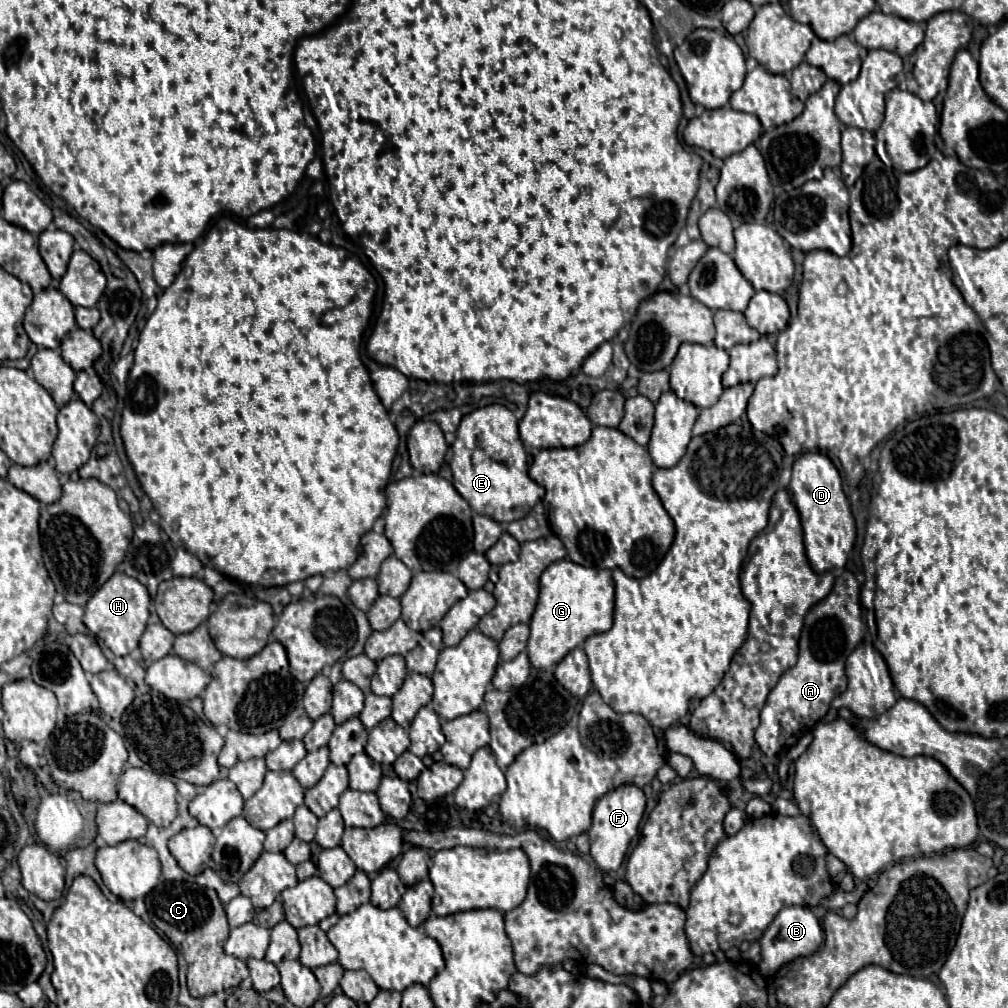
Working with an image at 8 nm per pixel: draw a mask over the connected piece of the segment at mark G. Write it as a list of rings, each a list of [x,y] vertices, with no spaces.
[[[557,560],[541,574],[539,602],[531,618],[531,636],[527,654],[531,666],[545,670],[561,662],[573,648],[583,644],[585,638],[607,632],[613,626],[615,584],[611,570],[585,568],[571,560]]]

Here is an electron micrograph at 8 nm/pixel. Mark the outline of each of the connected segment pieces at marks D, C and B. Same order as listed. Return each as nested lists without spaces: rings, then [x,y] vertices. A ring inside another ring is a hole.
[[[805,452],[793,464],[793,476],[789,482],[789,490],[793,502],[799,510],[803,536],[805,536],[805,552],[809,564],[815,572],[827,572],[835,568],[843,568],[849,552],[855,542],[855,520],[849,508],[849,500],[843,492],[841,476],[827,454],[821,452]]]
[[[161,880],[147,896],[145,906],[151,922],[169,938],[169,942],[183,954],[189,970],[187,970],[187,986],[189,994],[195,998],[203,998],[231,986],[239,986],[247,976],[247,964],[239,958],[227,956],[223,952],[225,940],[229,938],[229,924],[225,918],[225,910],[217,898],[215,890],[203,888],[195,882],[173,882]]]
[[[789,906],[789,908],[783,908],[775,920],[771,922],[771,926],[763,932],[761,936],[761,954],[763,954],[763,960],[759,964],[761,972],[763,974],[775,974],[777,968],[781,968],[781,964],[787,964],[799,956],[809,956],[813,954],[819,944],[823,942],[823,930],[821,930],[821,924],[819,920],[815,918],[815,914],[807,908],[807,906]]]

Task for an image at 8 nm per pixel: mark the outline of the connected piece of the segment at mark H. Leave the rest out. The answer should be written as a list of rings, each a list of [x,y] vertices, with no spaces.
[[[115,572],[87,602],[83,624],[97,638],[101,638],[115,656],[125,656],[139,644],[139,638],[149,618],[149,602],[151,602],[149,592],[141,582],[123,572]]]

